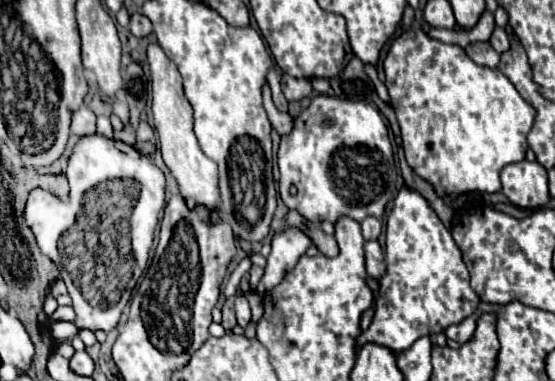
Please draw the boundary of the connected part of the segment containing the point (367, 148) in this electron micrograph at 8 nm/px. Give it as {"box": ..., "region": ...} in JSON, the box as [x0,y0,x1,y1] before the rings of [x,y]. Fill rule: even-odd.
{"box":[279,96,397,224],"region":[[[315,96],[293,124],[293,130],[281,136],[279,152],[279,194],[283,204],[289,210],[297,210],[309,222],[321,224],[323,220],[337,222],[337,218],[347,216],[361,222],[367,216],[381,218],[389,200],[393,198],[395,184],[397,184],[397,168],[393,160],[393,146],[389,142],[387,126],[379,114],[377,107],[370,102],[361,100],[343,100],[337,96]],[[323,120],[333,120],[333,126],[323,126]],[[289,184],[297,186],[297,196],[289,196]]]}

